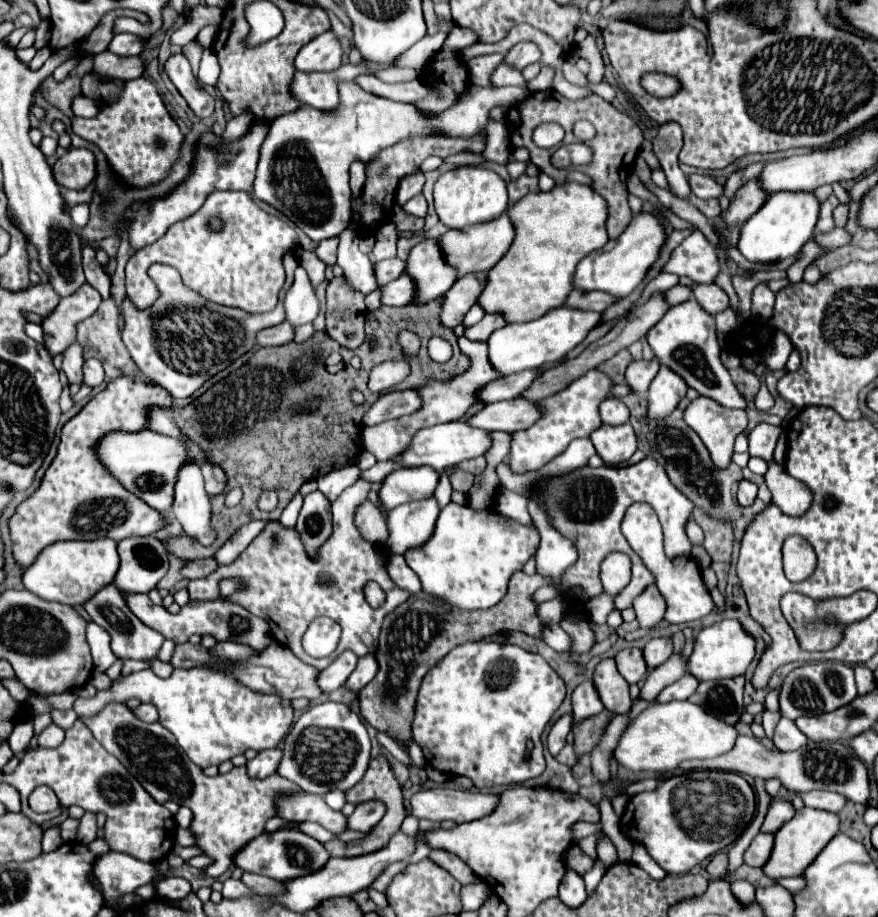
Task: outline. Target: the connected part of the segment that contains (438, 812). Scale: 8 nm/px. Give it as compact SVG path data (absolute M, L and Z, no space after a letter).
M452 788L420 790L412 796L412 816L432 822L472 822L490 816L500 802L498 794L476 794Z

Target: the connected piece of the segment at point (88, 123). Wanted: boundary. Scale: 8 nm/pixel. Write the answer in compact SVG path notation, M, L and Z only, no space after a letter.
M150 78L124 82L122 90L108 98L106 106L100 106L94 118L72 118L72 132L96 144L104 152L118 182L128 188L148 188L162 182L180 158L180 146L184 142L184 134L172 120Z

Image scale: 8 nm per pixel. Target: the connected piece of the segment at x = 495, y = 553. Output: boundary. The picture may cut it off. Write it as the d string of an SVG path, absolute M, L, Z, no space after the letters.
M450 502L440 512L432 536L424 544L410 548L404 558L420 576L424 592L444 596L444 600L464 610L492 608L502 600L508 588L508 576L512 576L516 568L522 568L536 552L540 544L538 538L534 526L526 528L492 510L476 512L470 506Z

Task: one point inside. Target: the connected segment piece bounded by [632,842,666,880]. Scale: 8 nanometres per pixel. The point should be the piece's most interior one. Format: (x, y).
(641, 857)

